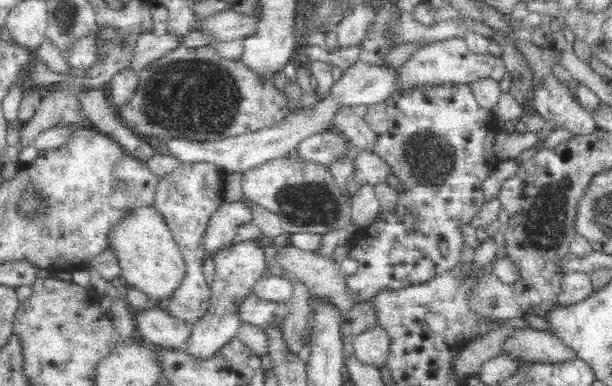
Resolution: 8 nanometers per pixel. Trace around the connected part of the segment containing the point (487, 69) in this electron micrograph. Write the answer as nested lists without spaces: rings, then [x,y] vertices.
[[[454,37],[446,40],[436,40],[434,43],[417,51],[410,59],[403,63],[401,74],[397,83],[397,87],[408,89],[408,87],[416,87],[416,85],[424,85],[424,83],[465,83],[471,84],[477,79],[490,78],[496,82],[502,79],[504,73],[507,72],[500,55],[493,53],[474,53],[463,37]]]

